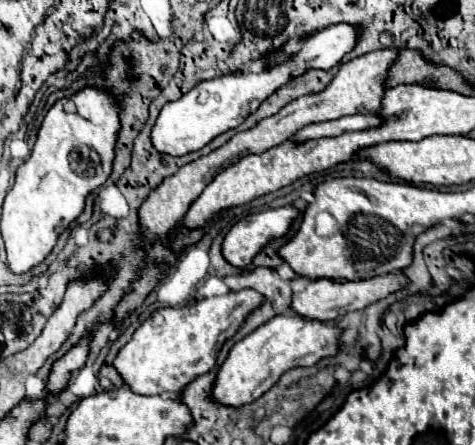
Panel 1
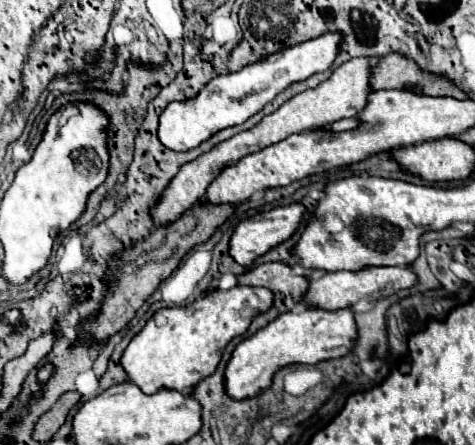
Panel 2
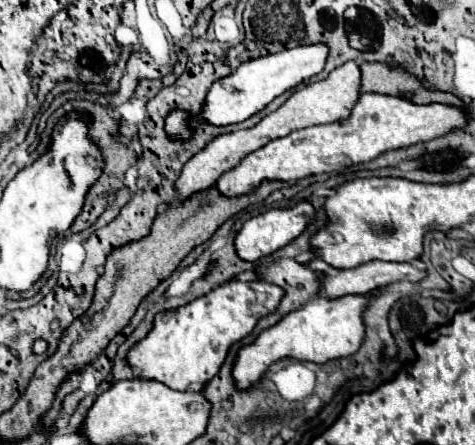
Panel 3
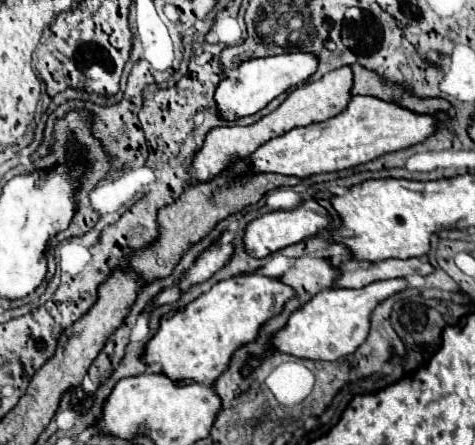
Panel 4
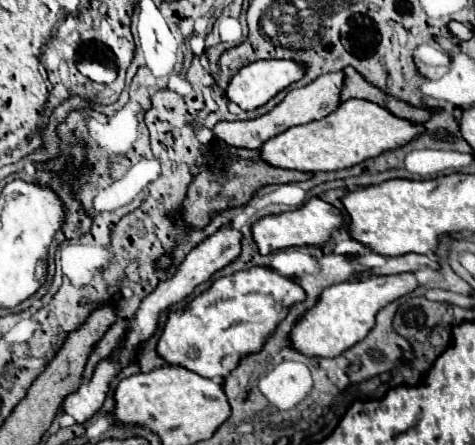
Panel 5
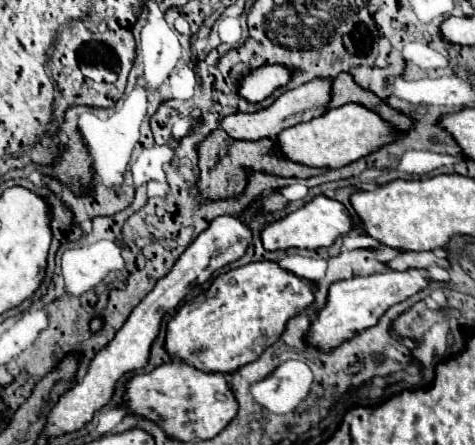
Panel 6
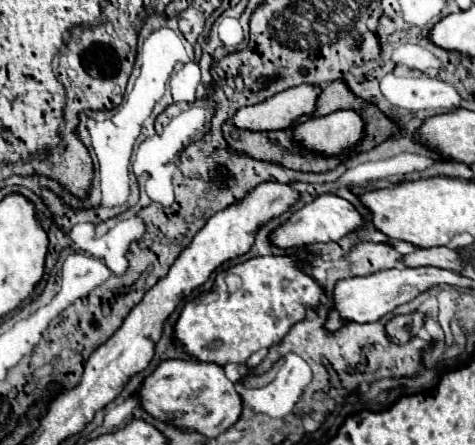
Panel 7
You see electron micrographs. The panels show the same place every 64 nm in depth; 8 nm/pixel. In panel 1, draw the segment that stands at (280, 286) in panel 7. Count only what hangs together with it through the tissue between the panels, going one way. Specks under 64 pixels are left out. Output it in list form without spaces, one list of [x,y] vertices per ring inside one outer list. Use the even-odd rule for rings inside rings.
[[[240,290],[176,308],[160,308],[146,318],[130,342],[120,348],[114,358],[114,368],[136,394],[176,396],[196,376],[214,368],[222,344],[236,334],[246,316],[262,302],[264,298],[256,290]]]

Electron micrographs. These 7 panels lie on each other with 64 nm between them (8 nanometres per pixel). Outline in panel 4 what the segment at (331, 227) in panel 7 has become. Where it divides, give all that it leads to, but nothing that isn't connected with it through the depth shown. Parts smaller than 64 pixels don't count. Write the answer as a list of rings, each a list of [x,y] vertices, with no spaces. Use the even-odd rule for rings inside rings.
[[[308,198],[304,200],[298,208],[294,210],[278,210],[278,212],[268,212],[256,220],[252,220],[248,226],[246,226],[246,232],[244,232],[244,248],[248,254],[256,256],[256,258],[266,258],[268,254],[272,252],[278,252],[290,244],[296,244],[308,236],[314,236],[320,228],[326,228],[330,222],[328,214],[324,212],[324,208],[314,200],[314,198]]]

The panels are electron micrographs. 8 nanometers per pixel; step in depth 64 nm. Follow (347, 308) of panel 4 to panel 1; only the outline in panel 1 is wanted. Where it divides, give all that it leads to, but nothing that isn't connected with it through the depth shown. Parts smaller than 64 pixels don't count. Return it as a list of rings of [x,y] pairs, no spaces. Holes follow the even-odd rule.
[[[294,314],[274,316],[268,324],[262,324],[256,332],[232,346],[228,358],[216,374],[216,388],[212,388],[212,396],[216,396],[220,404],[232,404],[232,408],[250,404],[270,390],[286,370],[314,366],[318,360],[334,356],[338,338],[340,330],[334,328],[332,322],[306,322]]]

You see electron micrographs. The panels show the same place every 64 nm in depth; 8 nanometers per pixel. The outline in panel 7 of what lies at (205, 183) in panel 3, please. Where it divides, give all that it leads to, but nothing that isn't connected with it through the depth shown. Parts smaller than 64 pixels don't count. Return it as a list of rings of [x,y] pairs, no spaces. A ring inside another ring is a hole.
[[[300,84],[262,104],[240,108],[228,122],[236,128],[248,128],[250,132],[274,132],[276,128],[288,128],[292,120],[298,120],[316,108],[316,96],[320,96],[318,86]]]

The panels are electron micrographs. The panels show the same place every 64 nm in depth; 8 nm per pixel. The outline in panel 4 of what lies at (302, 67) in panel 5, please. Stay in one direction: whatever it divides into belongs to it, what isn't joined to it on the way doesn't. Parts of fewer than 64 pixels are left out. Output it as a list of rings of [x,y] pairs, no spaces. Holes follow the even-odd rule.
[[[286,52],[286,54],[246,60],[218,84],[214,92],[216,112],[222,120],[238,120],[256,114],[282,92],[304,84],[316,72],[316,68],[318,68],[318,56],[312,52]]]

